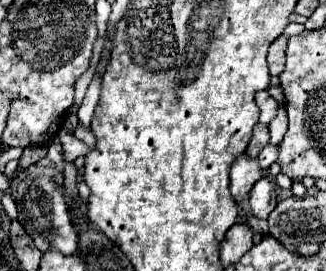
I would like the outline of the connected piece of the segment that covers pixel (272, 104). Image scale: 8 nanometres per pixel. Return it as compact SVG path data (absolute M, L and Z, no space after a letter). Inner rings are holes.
M267 89L259 91L259 93L255 95L255 101L257 101L259 109L261 109L261 119L259 119L259 121L261 121L263 125L269 125L269 123L273 121L273 117L277 115L277 107L279 107L279 103L269 95Z

